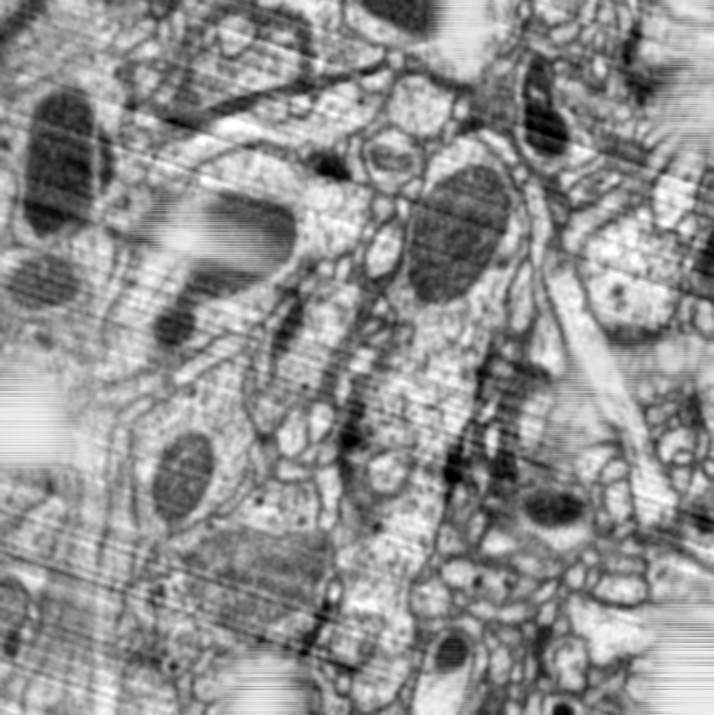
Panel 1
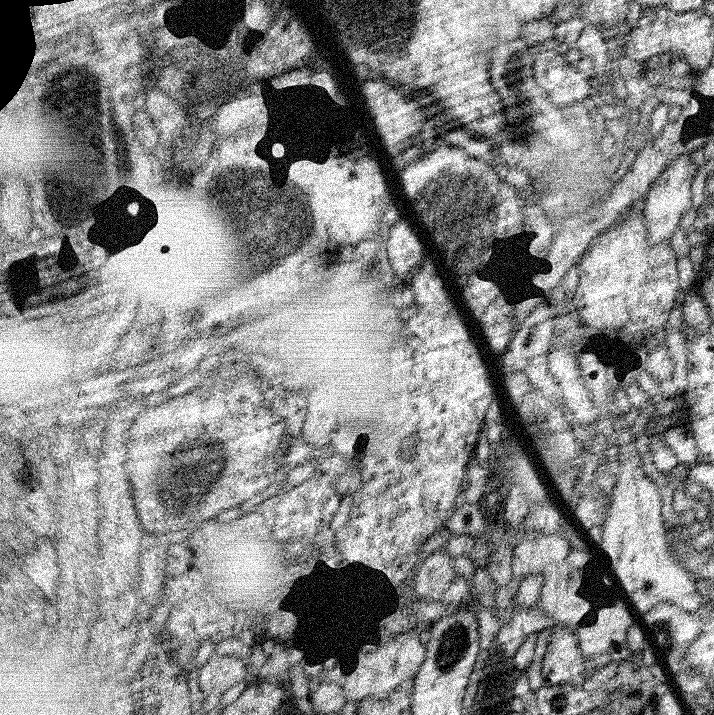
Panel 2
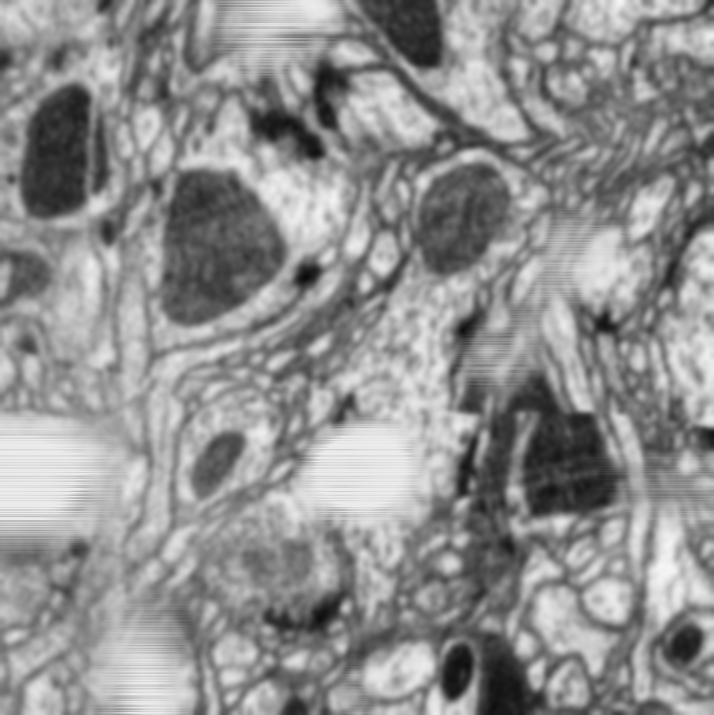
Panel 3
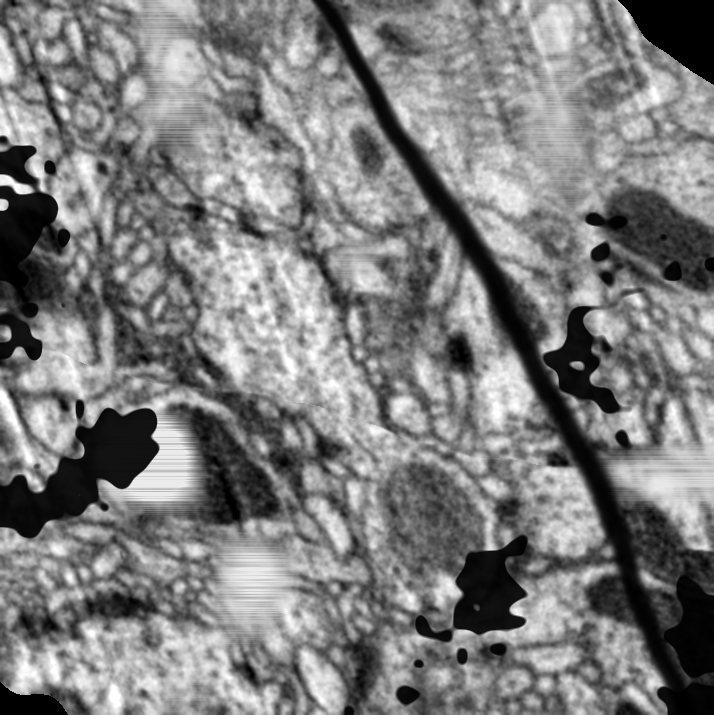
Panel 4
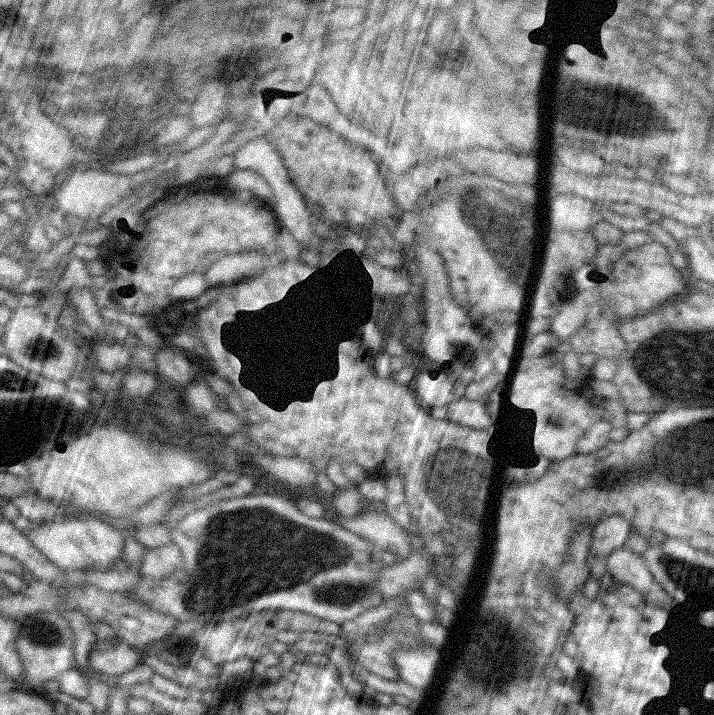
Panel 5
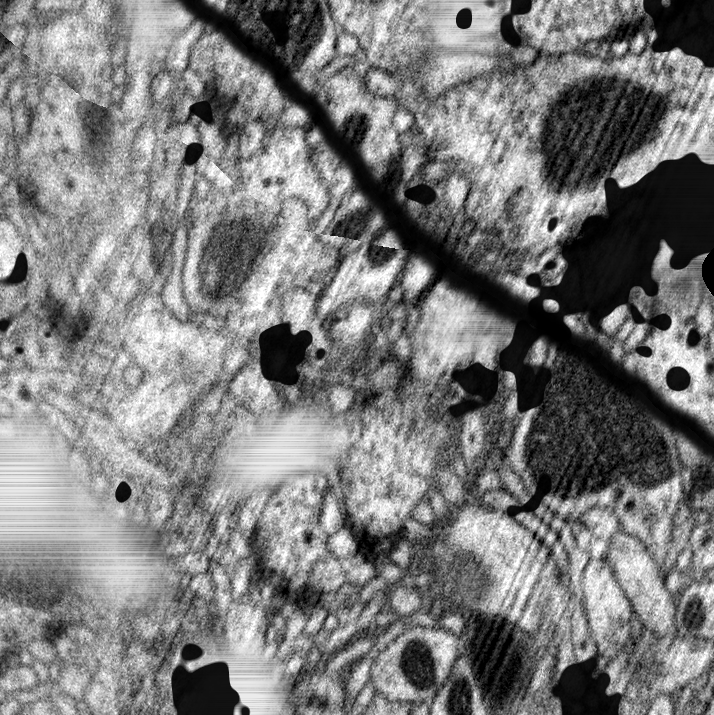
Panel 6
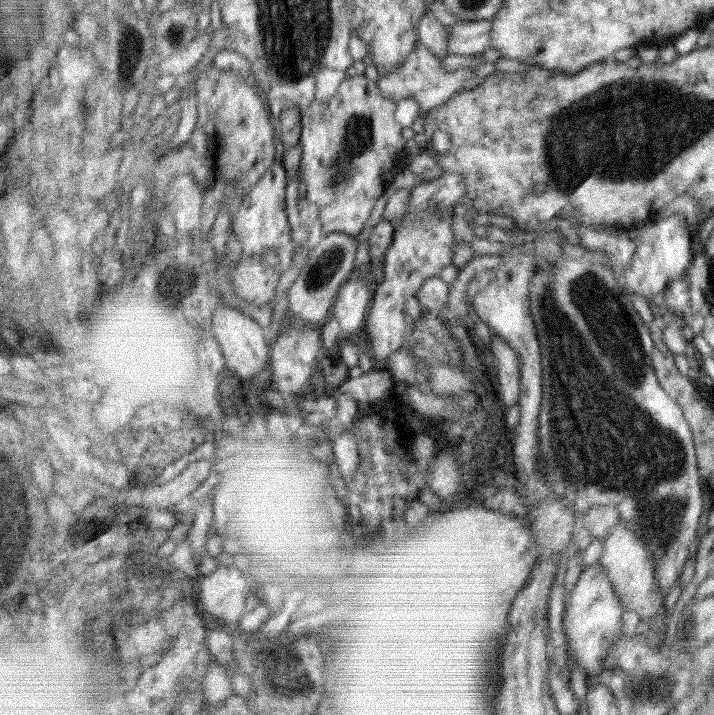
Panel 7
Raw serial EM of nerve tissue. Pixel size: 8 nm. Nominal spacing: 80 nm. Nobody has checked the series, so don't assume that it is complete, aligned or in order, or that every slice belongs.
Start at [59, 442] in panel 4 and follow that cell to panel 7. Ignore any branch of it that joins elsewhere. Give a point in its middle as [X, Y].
[594, 620]

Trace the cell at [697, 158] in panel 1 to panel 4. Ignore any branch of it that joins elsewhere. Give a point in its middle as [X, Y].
[321, 679]

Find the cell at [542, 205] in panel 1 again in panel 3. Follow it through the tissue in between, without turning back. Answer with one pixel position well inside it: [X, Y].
[541, 231]

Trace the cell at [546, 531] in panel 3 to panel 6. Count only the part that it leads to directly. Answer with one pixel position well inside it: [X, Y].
[591, 434]

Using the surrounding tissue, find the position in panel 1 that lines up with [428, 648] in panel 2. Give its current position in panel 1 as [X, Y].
[419, 661]

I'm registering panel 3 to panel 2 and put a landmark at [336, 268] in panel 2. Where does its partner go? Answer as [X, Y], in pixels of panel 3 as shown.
[313, 289]

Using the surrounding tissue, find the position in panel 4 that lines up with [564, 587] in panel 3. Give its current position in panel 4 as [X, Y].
[90, 397]

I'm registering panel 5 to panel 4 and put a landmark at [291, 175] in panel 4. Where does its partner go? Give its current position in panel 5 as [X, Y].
[247, 203]

